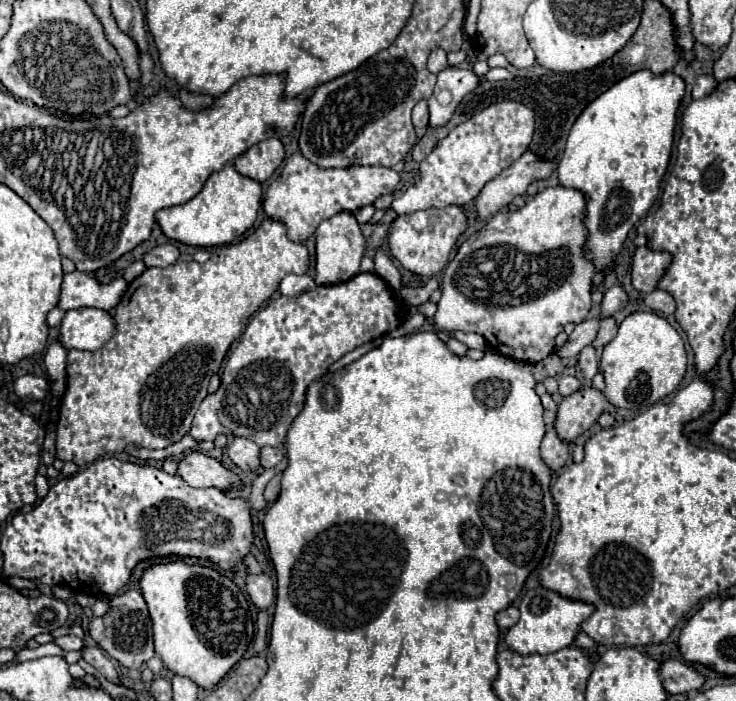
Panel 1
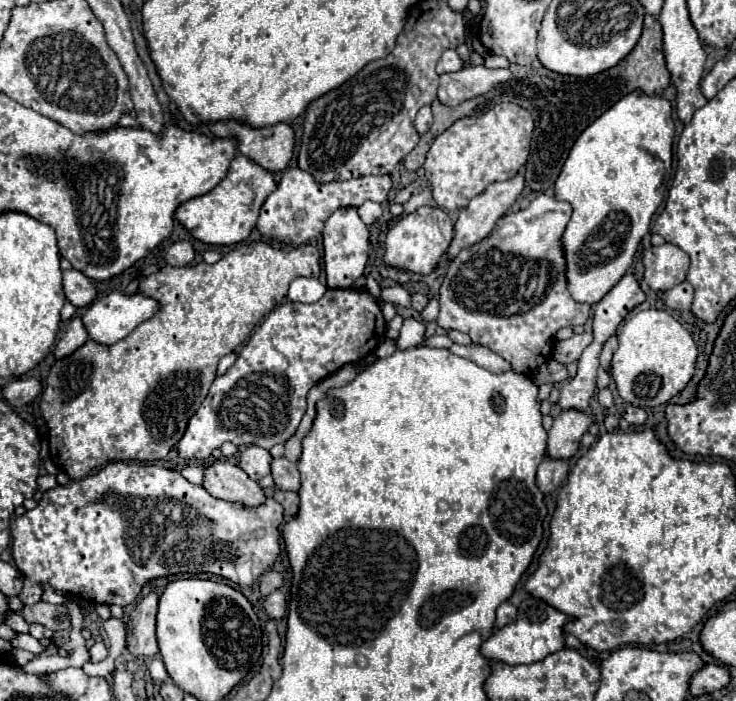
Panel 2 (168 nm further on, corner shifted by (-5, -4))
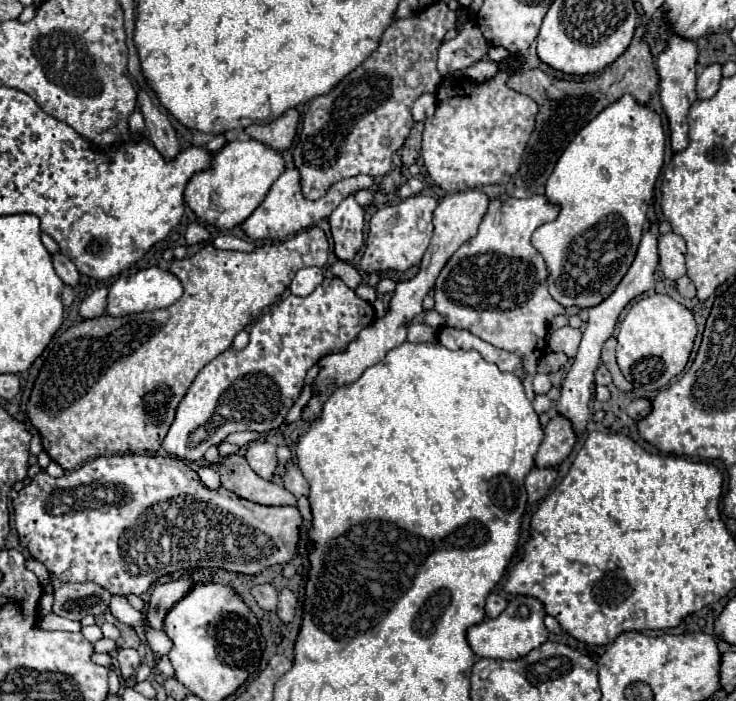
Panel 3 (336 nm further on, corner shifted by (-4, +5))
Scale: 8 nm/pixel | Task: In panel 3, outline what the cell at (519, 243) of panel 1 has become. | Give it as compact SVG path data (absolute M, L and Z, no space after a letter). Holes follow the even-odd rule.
M502 194L494 200L490 200L490 206L478 228L478 234L474 238L470 238L468 242L464 242L452 254L452 258L446 262L446 266L442 268L442 272L434 284L434 302L436 302L434 310L444 316L448 326L470 330L478 338L494 344L496 348L514 352L524 360L524 366L526 366L524 388L526 388L526 396L530 400L534 400L532 378L536 374L538 358L542 358L546 352L546 332L548 332L550 320L556 314L570 316L570 314L578 314L578 310L580 310L580 308L562 308L556 300L552 300L552 296L548 294L548 286L546 286L548 270L546 270L544 258L530 244L532 232L538 226L554 220L556 214L558 214L558 206L550 204L546 200L546 196L532 196L526 200L518 200L508 194Z

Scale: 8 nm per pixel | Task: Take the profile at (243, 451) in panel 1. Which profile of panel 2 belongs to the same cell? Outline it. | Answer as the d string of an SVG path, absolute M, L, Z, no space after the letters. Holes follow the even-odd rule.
M249 445L241 451L239 455L239 467L253 479L259 481L261 477L269 475L269 463L271 463L271 455L267 449L261 449L257 445Z

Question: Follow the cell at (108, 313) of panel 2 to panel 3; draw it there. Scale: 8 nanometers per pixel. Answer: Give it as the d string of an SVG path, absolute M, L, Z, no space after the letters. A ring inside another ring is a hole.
M150 266L150 268L144 268L136 274L132 274L132 276L122 276L110 286L106 312L110 316L124 316L124 314L132 314L132 312L146 312L146 310L166 308L166 306L174 304L182 296L182 292L184 292L184 288L172 272L162 270L158 266Z

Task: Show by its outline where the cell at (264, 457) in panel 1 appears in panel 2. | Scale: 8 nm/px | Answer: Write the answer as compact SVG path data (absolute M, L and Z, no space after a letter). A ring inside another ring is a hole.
M285 457L271 461L271 475L273 475L277 489L283 489L283 491L297 491L299 489L297 465L287 461Z

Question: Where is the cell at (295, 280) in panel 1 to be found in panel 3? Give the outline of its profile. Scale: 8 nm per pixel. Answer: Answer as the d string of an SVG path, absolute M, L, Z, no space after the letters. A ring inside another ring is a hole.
M302 268L294 276L294 280L290 284L290 292L294 296L308 296L322 284L322 280L324 280L324 276L322 276L320 268Z

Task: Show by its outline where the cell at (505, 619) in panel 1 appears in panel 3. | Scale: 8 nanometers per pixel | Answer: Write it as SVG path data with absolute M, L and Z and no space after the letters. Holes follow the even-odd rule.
M490 592L488 598L486 598L486 606L484 606L486 616L488 616L488 618L500 616L500 612L506 608L506 604L508 604L508 602L506 602L498 592Z

